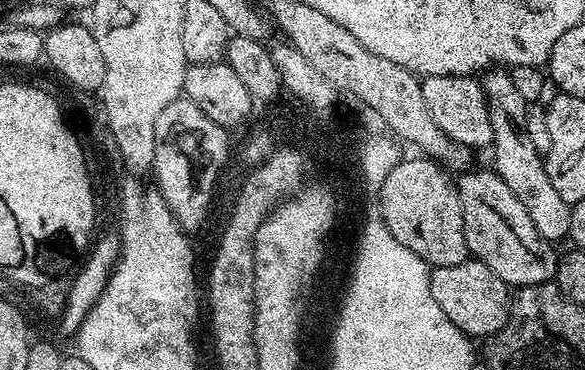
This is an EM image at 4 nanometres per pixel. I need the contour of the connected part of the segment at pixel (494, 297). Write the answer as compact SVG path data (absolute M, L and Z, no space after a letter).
M467 260L451 266L436 266L430 271L430 287L444 316L471 339L489 340L506 326L510 315L511 291L504 280L483 262Z

